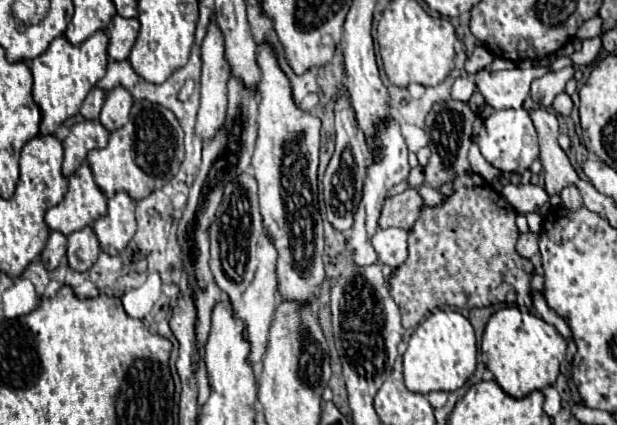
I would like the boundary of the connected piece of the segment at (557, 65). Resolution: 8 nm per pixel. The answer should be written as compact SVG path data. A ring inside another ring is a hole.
M567 56L560 57L548 66L533 65L530 69L504 69L488 73L486 69L478 71L474 75L474 81L478 85L478 91L484 95L486 103L494 109L520 109L524 99L528 97L530 83L536 77L542 77L548 71L558 71L565 67L573 66Z

